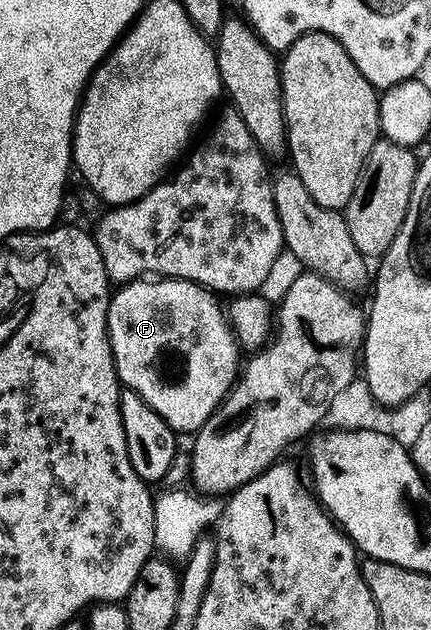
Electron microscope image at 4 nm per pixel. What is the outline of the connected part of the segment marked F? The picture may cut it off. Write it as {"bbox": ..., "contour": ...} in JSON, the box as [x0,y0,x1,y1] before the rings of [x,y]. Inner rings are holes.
{"bbox":[108,277,238,432],"contour":[[[157,277],[155,280],[125,282],[117,290],[120,291],[118,291],[117,294],[115,291],[108,299],[108,342],[112,346],[116,374],[120,377],[121,383],[123,383],[127,389],[133,390],[138,396],[142,396],[142,400],[146,400],[146,404],[150,404],[150,408],[154,408],[154,412],[158,412],[158,416],[162,416],[162,420],[166,420],[166,424],[172,427],[173,430],[177,432],[183,432],[183,430],[195,432],[199,430],[200,425],[202,425],[202,423],[216,411],[216,407],[227,398],[233,382],[235,382],[238,377],[238,362],[236,366],[238,343],[235,334],[232,332],[225,307],[223,305],[219,306],[219,304],[216,303],[218,298],[213,291],[204,289],[204,287],[199,286],[197,282],[182,280],[181,278]]]}

